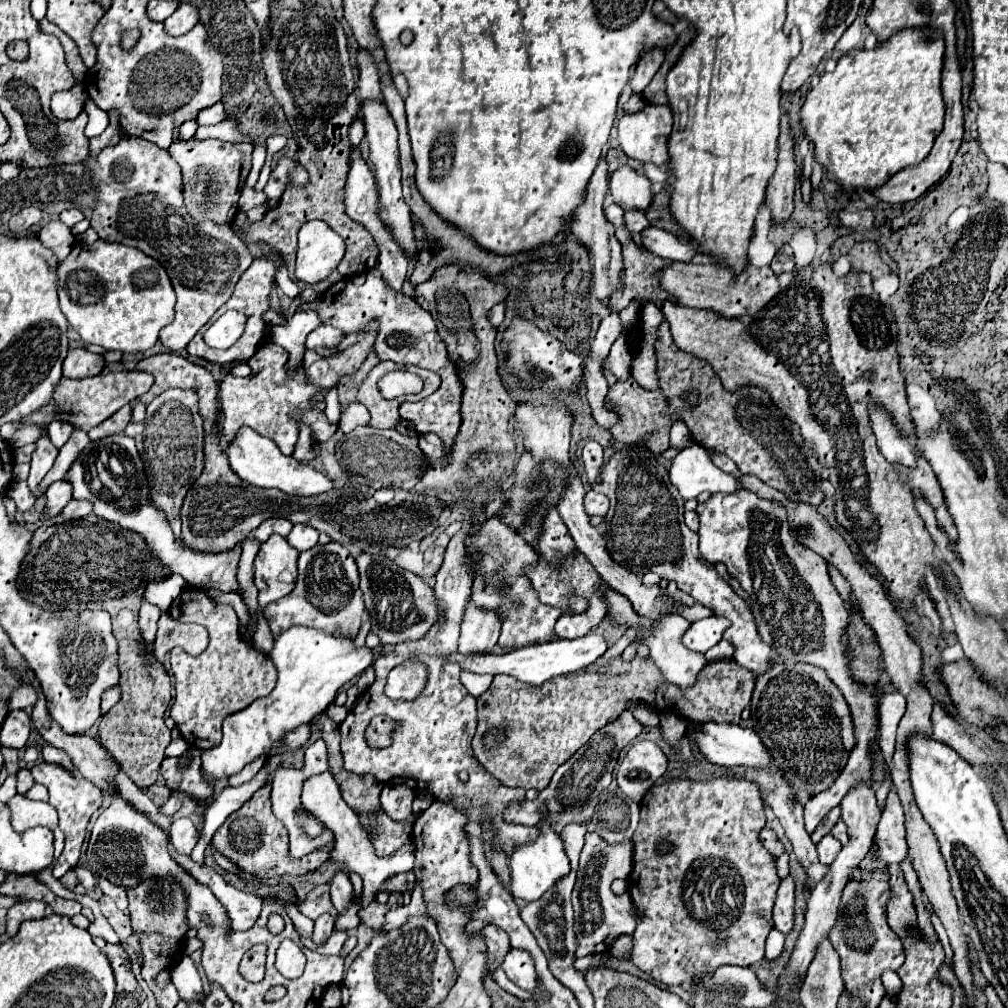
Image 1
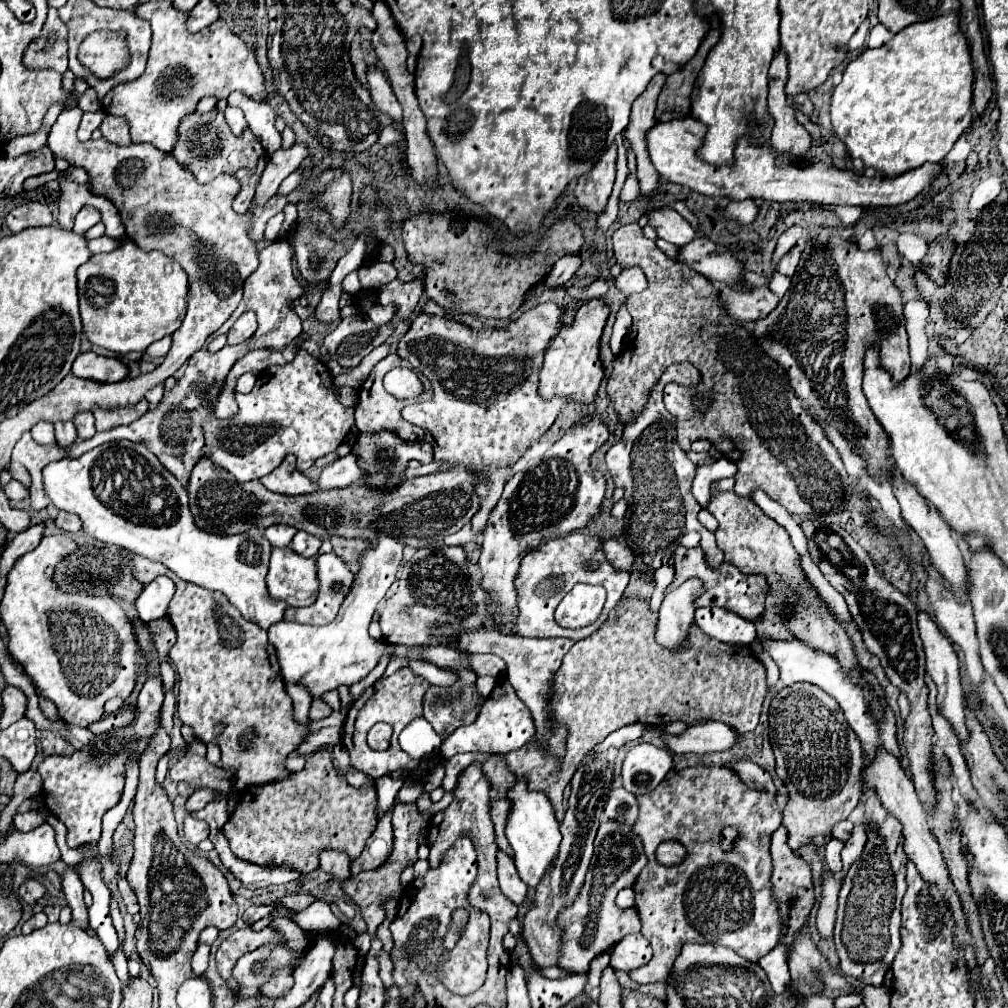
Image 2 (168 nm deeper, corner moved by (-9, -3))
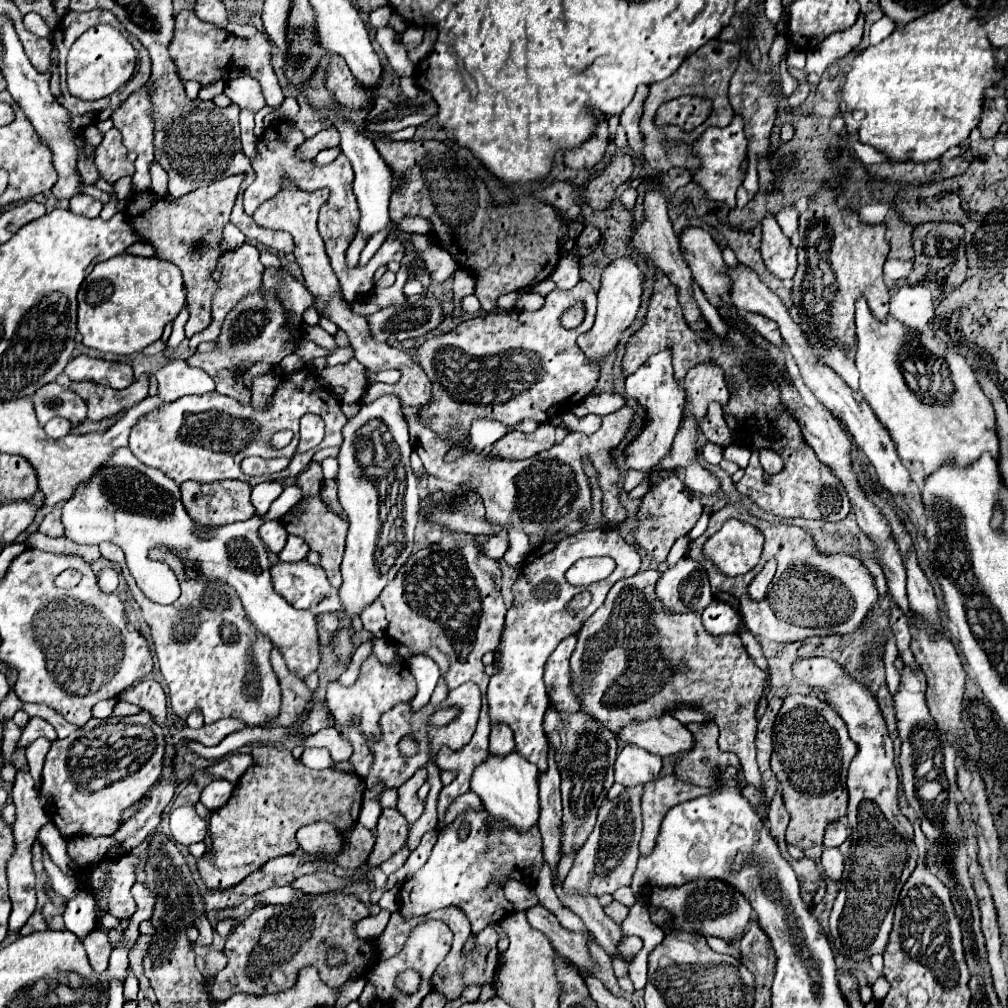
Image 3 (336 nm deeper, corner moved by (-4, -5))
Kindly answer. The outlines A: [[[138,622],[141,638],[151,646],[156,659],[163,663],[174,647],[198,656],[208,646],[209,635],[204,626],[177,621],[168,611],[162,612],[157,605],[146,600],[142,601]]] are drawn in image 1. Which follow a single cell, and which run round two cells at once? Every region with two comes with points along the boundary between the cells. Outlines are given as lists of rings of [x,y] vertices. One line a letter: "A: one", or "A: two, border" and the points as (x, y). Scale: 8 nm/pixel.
A: two, border (162, 612), (156, 621), (156, 632), (151, 646)

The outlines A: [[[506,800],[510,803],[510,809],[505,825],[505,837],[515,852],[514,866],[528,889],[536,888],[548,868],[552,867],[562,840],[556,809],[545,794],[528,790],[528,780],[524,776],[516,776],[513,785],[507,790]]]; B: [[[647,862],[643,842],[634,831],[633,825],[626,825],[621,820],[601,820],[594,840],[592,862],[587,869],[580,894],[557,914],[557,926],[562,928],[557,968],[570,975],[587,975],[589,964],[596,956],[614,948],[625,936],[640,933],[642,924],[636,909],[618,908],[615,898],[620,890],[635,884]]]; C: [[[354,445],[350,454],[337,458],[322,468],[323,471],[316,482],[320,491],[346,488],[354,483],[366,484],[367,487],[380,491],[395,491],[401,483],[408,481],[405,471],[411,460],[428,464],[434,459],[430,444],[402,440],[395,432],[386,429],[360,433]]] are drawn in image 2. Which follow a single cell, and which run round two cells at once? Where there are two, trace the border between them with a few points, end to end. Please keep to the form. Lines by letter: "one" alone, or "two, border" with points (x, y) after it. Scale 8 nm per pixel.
A: one
B: one
C: two, border (350, 454), (356, 458), (356, 464), (365, 478), (365, 483)

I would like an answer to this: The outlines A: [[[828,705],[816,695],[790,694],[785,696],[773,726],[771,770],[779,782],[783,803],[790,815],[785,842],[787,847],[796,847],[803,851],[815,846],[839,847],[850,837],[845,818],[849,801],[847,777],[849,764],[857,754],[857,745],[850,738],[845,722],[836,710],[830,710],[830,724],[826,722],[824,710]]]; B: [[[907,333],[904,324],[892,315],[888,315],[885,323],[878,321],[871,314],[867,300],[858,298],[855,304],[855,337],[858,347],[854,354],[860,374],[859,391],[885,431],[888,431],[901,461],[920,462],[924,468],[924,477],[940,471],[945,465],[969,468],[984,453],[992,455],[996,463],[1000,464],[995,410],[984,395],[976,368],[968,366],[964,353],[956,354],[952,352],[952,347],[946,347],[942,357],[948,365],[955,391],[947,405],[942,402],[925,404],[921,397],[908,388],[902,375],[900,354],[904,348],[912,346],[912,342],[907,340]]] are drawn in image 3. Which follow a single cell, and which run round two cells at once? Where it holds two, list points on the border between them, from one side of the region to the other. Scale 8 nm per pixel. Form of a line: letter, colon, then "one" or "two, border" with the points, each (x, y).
A: two, border (844, 817), (834, 819), (825, 828), (823, 845)
B: one

